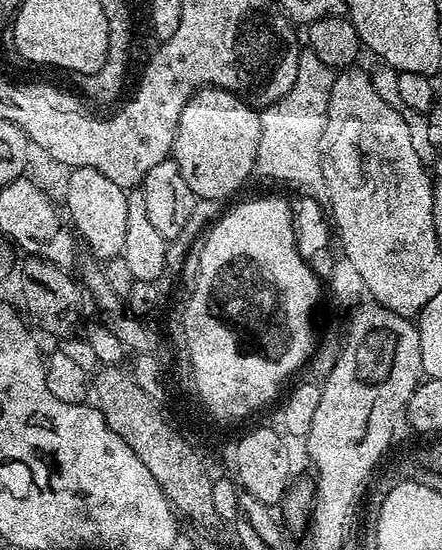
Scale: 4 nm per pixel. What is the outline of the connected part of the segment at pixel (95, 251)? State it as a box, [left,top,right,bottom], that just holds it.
[66,167,128,263]

